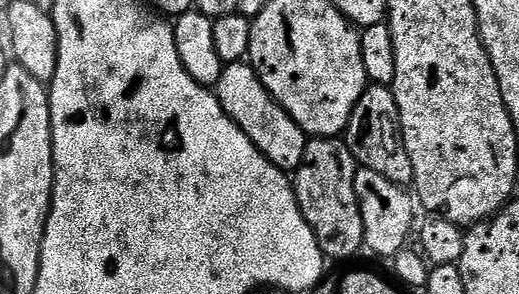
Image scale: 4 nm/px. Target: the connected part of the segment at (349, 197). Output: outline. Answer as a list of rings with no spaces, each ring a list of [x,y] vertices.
[[[313,139],[306,144],[303,163],[291,177],[299,211],[303,219],[307,219],[307,227],[311,227],[319,247],[333,263],[362,252],[365,244],[363,215],[355,195],[358,168],[357,160],[344,140]]]

